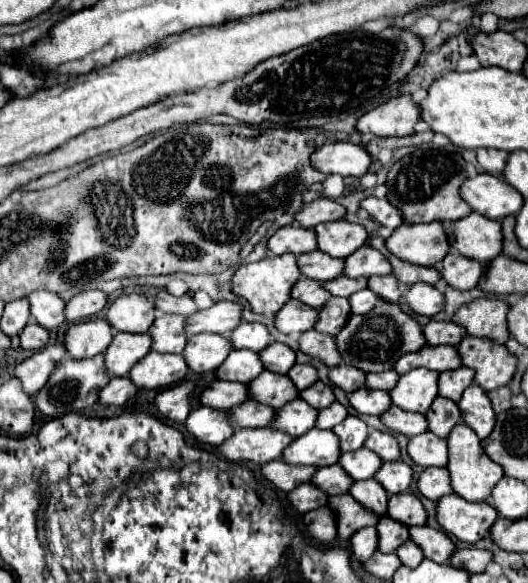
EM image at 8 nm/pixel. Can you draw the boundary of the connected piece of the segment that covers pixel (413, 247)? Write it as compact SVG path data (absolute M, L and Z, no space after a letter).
M401 224L387 240L387 250L403 262L419 266L437 266L449 252L443 224Z

